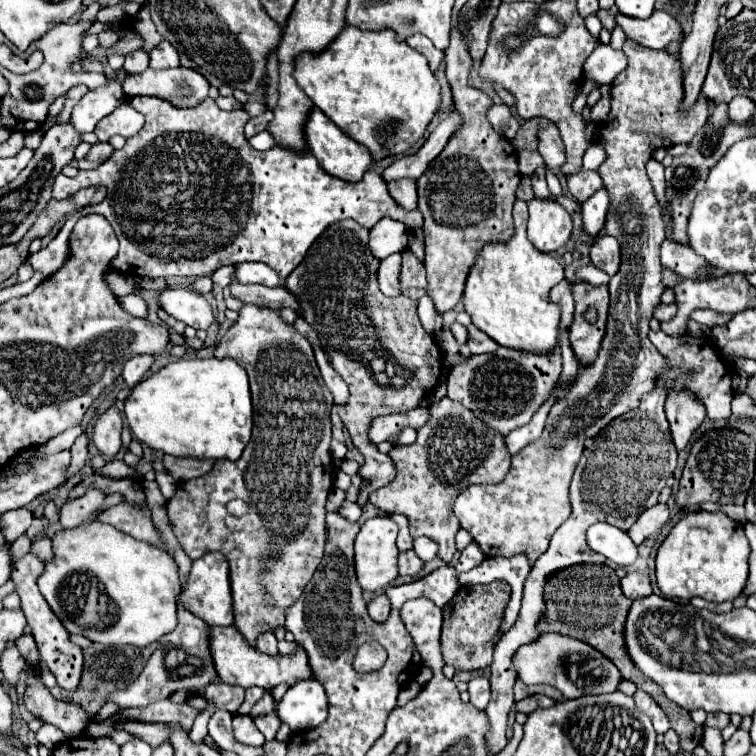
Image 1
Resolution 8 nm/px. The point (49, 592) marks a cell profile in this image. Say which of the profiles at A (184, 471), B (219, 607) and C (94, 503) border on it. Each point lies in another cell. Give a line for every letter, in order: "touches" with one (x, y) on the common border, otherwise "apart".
A: apart
B: touches (175, 597)
C: touches (73, 527)

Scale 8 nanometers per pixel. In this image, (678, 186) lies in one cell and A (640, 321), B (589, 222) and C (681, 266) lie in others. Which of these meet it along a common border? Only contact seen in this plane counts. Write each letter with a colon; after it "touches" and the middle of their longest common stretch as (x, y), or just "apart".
A: touches (701, 126)
B: apart
C: touches (676, 241)

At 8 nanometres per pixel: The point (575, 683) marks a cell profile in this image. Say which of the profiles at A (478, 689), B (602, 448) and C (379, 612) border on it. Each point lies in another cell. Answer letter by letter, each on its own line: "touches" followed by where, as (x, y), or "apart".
A: apart
B: touches (516, 651)
C: apart

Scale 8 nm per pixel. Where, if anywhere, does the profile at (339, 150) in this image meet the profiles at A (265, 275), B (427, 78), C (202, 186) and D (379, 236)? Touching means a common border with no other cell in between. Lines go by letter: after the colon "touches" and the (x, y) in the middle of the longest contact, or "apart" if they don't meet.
A: apart
B: touches (343, 131)
C: touches (333, 175)
D: apart

